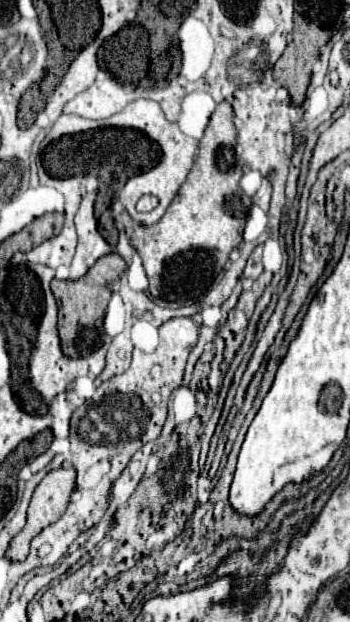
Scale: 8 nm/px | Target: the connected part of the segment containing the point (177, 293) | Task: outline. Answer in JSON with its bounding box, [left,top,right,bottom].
[126,103,252,303]

